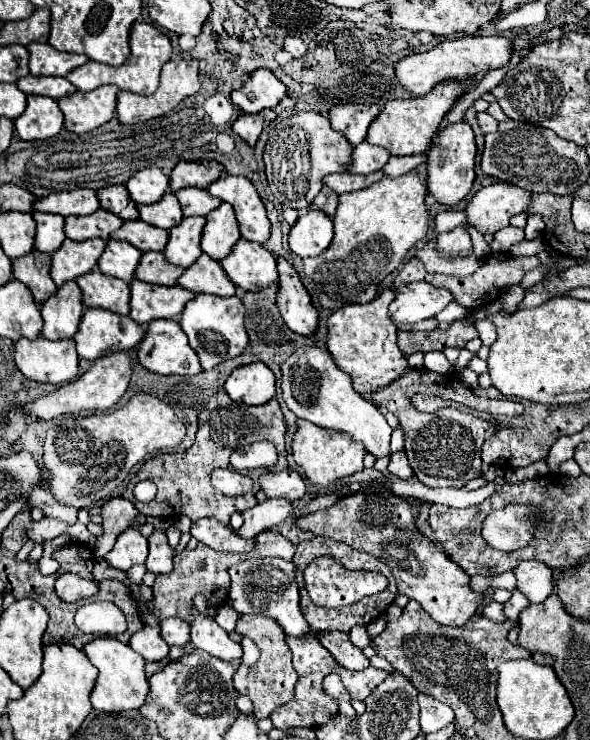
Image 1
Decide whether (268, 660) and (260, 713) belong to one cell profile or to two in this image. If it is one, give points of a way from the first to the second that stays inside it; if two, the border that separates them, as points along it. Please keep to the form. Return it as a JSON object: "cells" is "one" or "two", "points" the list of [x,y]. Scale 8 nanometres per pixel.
{"cells":"one","points":[[266,707]]}

